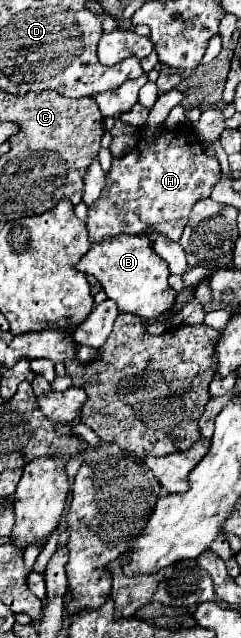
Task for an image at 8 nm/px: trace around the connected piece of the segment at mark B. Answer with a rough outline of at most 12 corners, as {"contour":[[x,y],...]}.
{"contour":[[144,235],[94,243],[76,269],[120,313],[156,319],[176,291]]}

